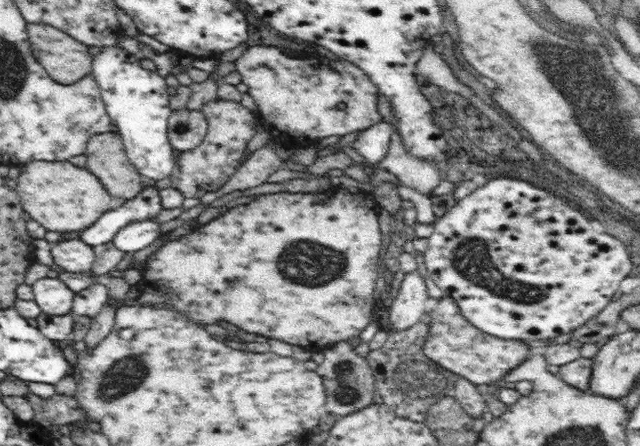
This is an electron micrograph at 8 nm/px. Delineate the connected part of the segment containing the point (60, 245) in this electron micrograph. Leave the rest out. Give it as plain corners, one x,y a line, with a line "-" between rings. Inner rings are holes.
66,239
52,243
52,258
66,272
84,273
91,270
95,261
93,247
81,239

